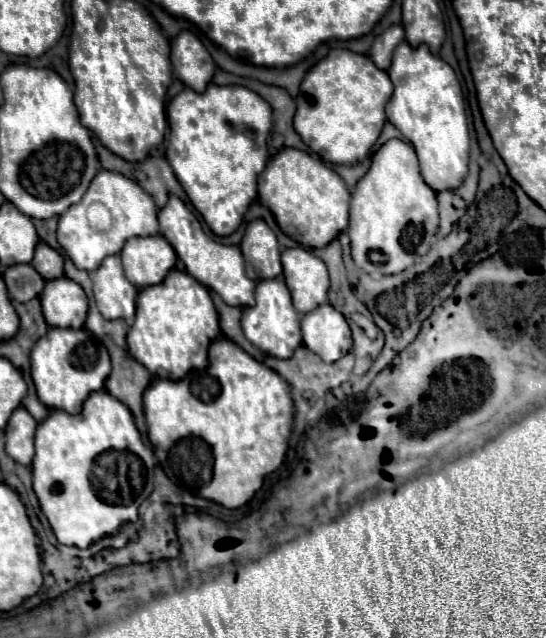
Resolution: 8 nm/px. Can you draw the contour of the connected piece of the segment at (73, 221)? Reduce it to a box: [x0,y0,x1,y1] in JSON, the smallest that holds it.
[56,169,158,271]

